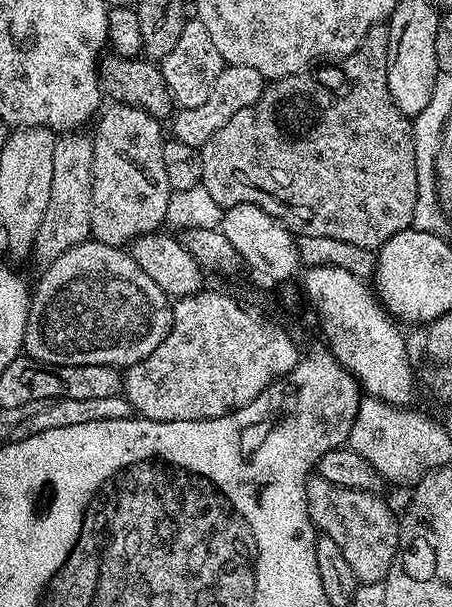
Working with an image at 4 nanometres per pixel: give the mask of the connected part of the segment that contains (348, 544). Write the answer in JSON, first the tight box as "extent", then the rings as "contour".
{"extent":[306,474,400,585],"contour":[[[317,474],[311,475],[310,481],[306,483],[306,501],[310,520],[321,535],[332,538],[332,542],[340,546],[340,551],[344,553],[348,566],[352,566],[352,574],[356,574],[359,585],[385,581],[394,556],[400,551],[398,547],[399,517],[396,512],[394,516],[393,510],[380,497],[381,495],[372,492],[361,492],[344,486],[336,486]]]}

